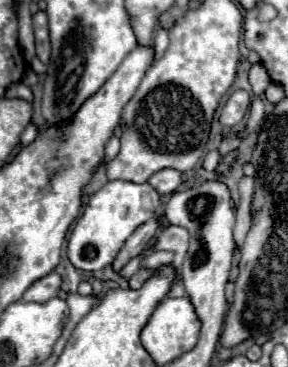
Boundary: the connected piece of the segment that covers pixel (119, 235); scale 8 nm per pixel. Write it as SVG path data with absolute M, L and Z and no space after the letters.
M127 180L107 182L99 192L95 192L91 196L91 200L87 202L81 218L77 220L77 224L69 236L67 256L69 256L71 264L85 272L101 270L101 268L113 264L113 260L119 254L119 250L123 248L125 240L143 222L147 222L147 218L151 218L151 214L155 214L159 206L161 206L161 196L147 182L145 184L135 184L135 182L127 182Z

